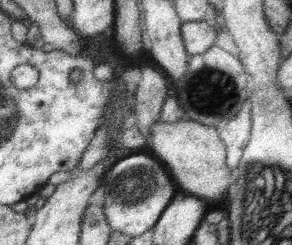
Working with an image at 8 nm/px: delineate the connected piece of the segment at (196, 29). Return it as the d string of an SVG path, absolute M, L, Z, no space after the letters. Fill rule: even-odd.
M201 20L199 22L183 22L181 24L181 38L183 38L183 46L185 46L187 54L197 56L197 54L207 52L213 46L219 28L221 28L221 24L211 26L211 24L207 24L207 20L203 20L203 22Z

